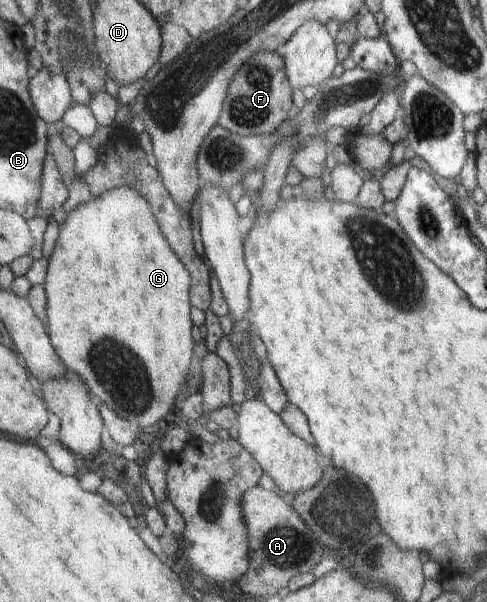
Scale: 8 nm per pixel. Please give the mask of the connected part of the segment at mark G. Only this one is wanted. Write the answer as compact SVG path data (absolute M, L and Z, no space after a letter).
M116 188L97 198L92 198L87 204L83 204L68 214L65 224L61 227L60 239L49 263L46 287L49 295L49 316L51 338L60 357L71 371L76 372L97 403L109 407L116 415L123 417L138 426L138 430L148 425L154 425L160 421L172 407L176 395L182 387L182 377L186 377L190 359L194 355L194 341L192 341L192 321L190 321L190 301L188 301L188 289L191 287L191 275L188 275L186 267L176 259L176 255L170 251L168 243L162 237L162 231L158 229L158 220L151 210L150 204L144 196L130 188Z

